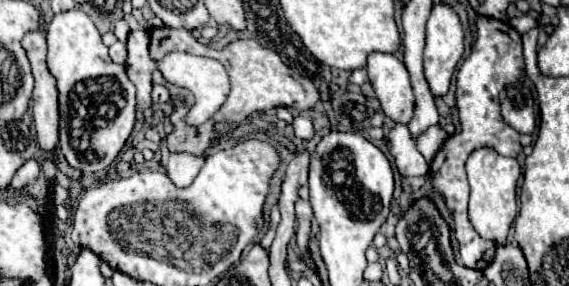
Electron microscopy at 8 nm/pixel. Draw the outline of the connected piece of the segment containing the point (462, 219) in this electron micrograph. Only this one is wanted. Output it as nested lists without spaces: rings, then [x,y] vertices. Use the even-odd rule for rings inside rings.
[[[478,16],[478,34],[476,42],[472,46],[472,54],[462,62],[462,70],[458,70],[456,80],[458,88],[455,92],[455,106],[458,108],[460,116],[460,132],[454,132],[440,148],[436,158],[432,160],[430,166],[430,178],[434,192],[444,198],[446,208],[452,212],[454,218],[454,234],[460,244],[460,256],[464,266],[474,268],[474,270],[484,270],[494,254],[496,254],[496,244],[492,240],[484,240],[472,226],[468,217],[468,202],[470,187],[466,180],[466,158],[472,150],[490,146],[498,150],[502,156],[512,156],[516,158],[518,152],[522,150],[520,144],[520,134],[508,126],[500,114],[500,102],[498,102],[498,78],[502,70],[524,70],[524,58],[522,58],[522,38],[520,34],[506,22]]]

